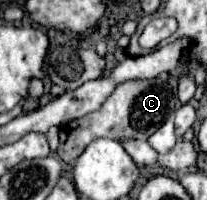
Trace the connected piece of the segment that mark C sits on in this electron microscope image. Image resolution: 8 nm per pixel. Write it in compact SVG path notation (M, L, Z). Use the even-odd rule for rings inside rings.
M165 78L153 80L127 80L111 92L111 96L101 104L97 112L91 112L79 120L73 120L61 128L61 144L57 154L63 162L75 164L75 160L83 154L83 148L97 138L113 138L113 140L147 140L147 136L155 134L159 126L173 114L175 96Z

